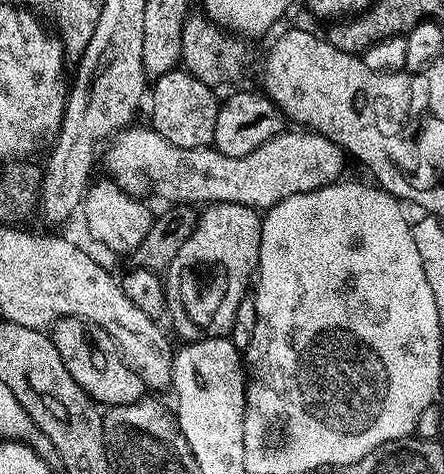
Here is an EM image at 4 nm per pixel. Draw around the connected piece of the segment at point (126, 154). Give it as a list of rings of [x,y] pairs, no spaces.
[[[130,125],[112,139],[113,151],[109,154],[108,177],[113,179],[122,190],[137,196],[144,188],[145,182],[161,198],[166,198],[169,204],[212,204],[214,202],[238,202],[244,206],[252,206],[258,212],[270,210],[279,200],[299,192],[311,192],[324,186],[329,186],[342,177],[347,163],[347,155],[341,147],[336,146],[330,138],[316,132],[297,132],[289,134],[282,132],[260,144],[253,152],[245,156],[223,156],[223,153],[204,146],[203,148],[175,148],[159,132],[148,125]]]

